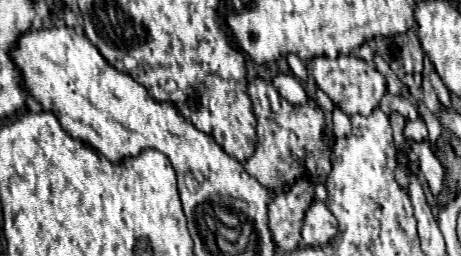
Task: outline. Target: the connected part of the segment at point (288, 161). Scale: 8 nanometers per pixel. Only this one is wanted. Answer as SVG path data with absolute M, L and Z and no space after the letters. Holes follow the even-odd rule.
M260 76L250 80L248 96L252 100L252 112L258 122L258 126L256 126L258 140L256 140L256 152L244 164L246 172L250 176L254 176L262 186L266 186L274 192L282 192L284 186L294 184L306 172L310 174L306 160L312 160L314 162L314 178L320 182L326 182L328 172L332 170L332 162L330 162L332 140L326 132L324 112L320 110L316 100L308 100L306 104L294 106L288 100L284 100L278 94L278 90L270 82L262 80ZM320 128L322 128L322 140L320 140ZM302 134L314 134L314 140L308 140L308 136L302 136Z

